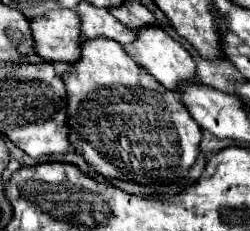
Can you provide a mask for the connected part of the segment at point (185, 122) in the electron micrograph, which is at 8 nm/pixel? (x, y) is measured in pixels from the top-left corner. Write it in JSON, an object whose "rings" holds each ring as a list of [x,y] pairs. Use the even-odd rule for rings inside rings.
{"rings":[[[90,39],[80,43],[80,59],[62,75],[68,93],[68,129],[72,147],[104,177],[138,183],[148,195],[168,199],[170,193],[180,193],[188,187],[188,169],[196,161],[198,143],[202,137],[200,125],[182,107],[176,91],[160,85],[148,71],[138,67],[120,43],[112,39]]]}

